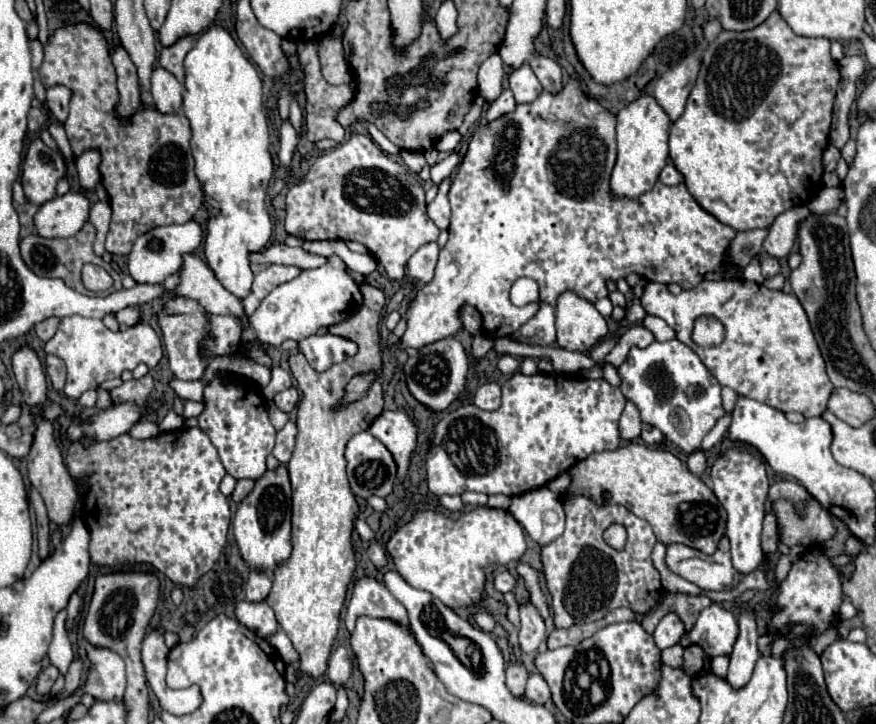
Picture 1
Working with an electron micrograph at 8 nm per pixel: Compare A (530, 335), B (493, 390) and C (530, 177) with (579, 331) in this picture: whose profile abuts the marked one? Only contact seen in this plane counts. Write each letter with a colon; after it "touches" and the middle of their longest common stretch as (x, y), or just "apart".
A: touches (555, 326)
B: apart
C: touches (576, 294)

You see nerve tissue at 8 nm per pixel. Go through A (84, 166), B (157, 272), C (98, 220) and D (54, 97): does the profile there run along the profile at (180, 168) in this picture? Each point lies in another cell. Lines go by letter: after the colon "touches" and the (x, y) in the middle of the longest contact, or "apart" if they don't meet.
A: touches (100, 159)
B: touches (152, 229)
C: touches (108, 226)
D: touches (69, 100)

